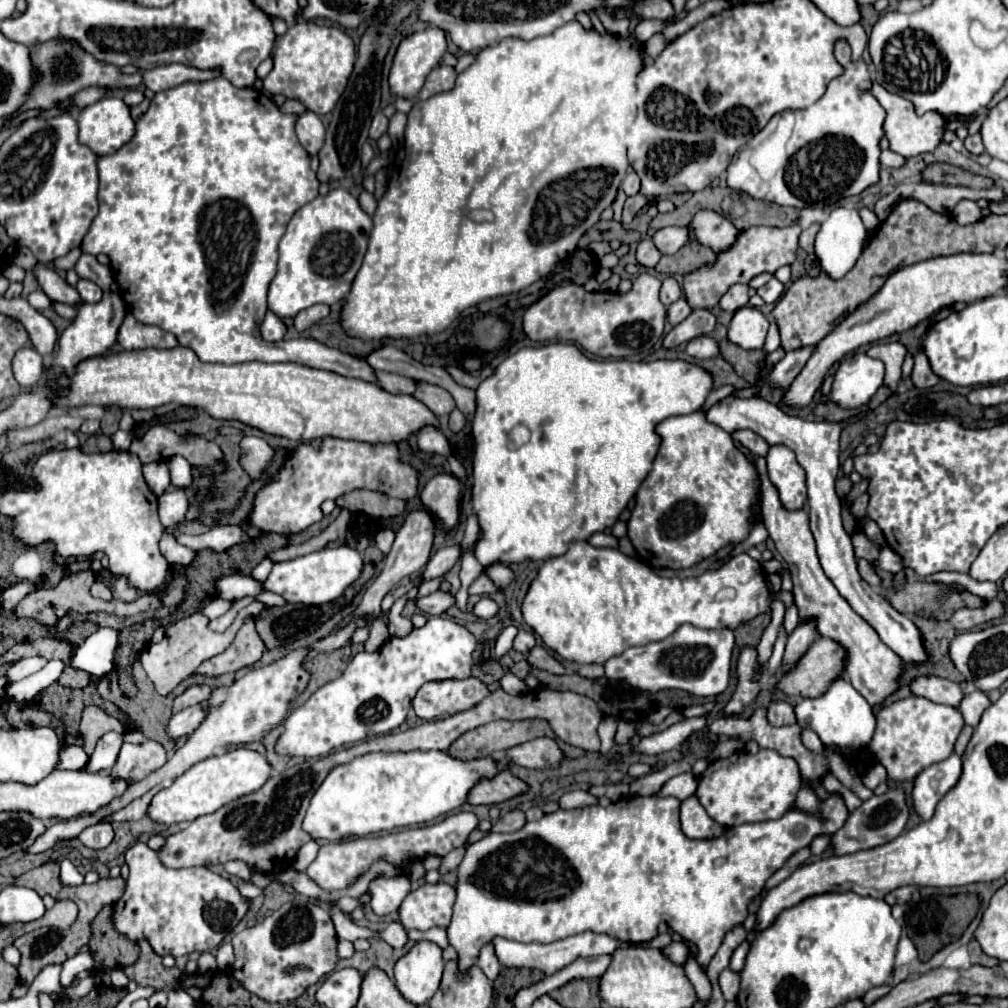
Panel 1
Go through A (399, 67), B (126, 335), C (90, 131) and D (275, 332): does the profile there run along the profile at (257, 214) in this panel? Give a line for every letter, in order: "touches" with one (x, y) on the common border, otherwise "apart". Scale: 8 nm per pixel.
A: apart
B: touches (154, 325)
C: touches (122, 145)
D: touches (261, 334)

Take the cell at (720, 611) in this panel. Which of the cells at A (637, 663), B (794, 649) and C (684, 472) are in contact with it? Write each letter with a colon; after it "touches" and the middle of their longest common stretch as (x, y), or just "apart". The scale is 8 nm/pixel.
A: touches (670, 635)
B: apart
C: touches (643, 562)

